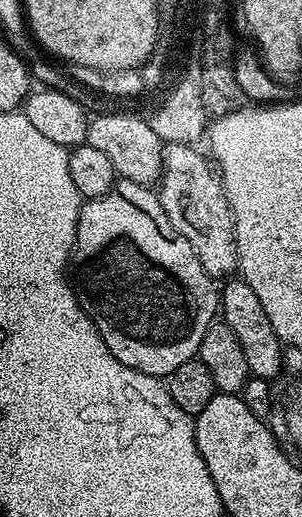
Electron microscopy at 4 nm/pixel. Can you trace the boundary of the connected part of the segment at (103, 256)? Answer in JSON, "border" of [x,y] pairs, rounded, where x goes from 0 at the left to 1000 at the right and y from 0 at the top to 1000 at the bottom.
{"border":[[[401,346],[377,354],[371,366],[341,381],[272,391],[268,410],[248,427],[255,455],[242,468],[235,495],[235,561],[262,582],[272,603],[301,617],[315,636],[334,646],[348,671],[368,675],[377,692],[407,706],[421,706],[434,718],[470,718],[510,729],[553,729],[579,714],[593,714],[593,706],[632,698],[662,681],[672,644],[685,644],[685,636],[709,625],[712,611],[722,607],[725,571],[712,555],[705,563],[709,542],[672,520],[672,513],[659,505],[646,482],[632,482],[619,458],[606,458],[606,451],[593,451],[593,443],[579,443],[579,435],[566,435],[530,383],[510,371],[503,377],[493,369],[503,368],[477,354],[437,354]]]}

